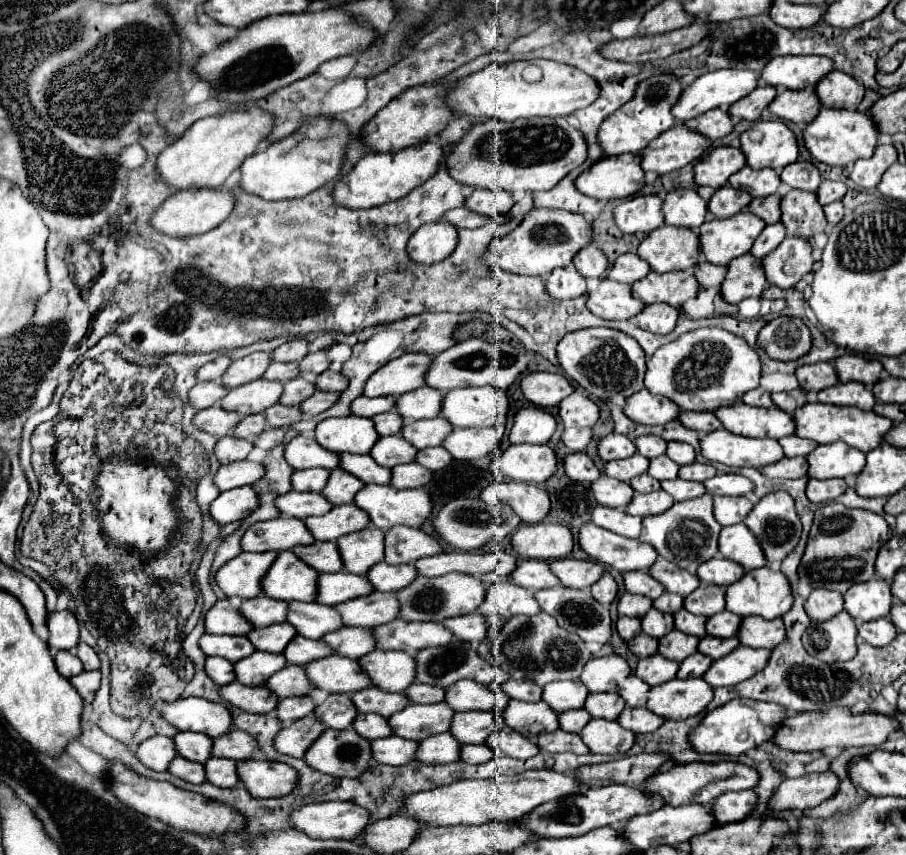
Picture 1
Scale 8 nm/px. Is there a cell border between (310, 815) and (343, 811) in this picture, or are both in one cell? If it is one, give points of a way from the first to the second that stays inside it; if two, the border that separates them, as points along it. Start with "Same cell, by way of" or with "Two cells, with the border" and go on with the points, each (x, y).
Same cell, by way of (327, 815)

